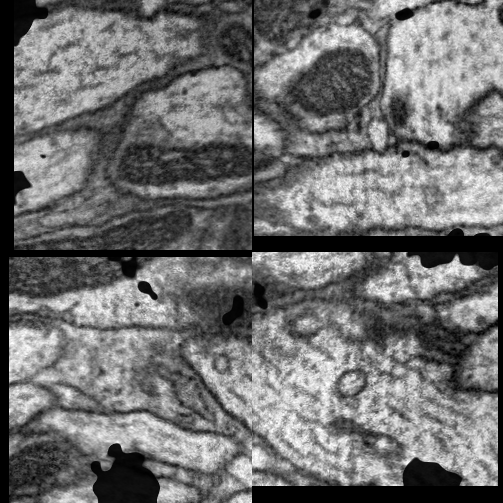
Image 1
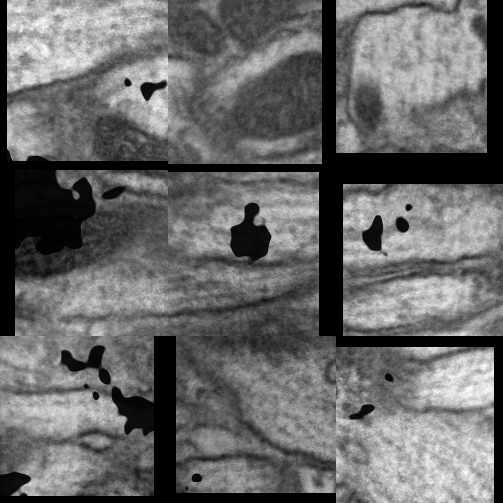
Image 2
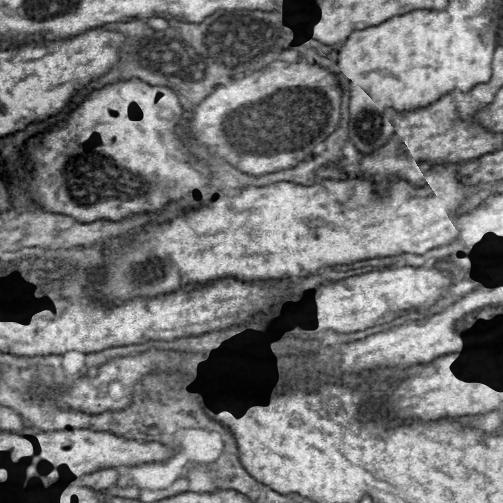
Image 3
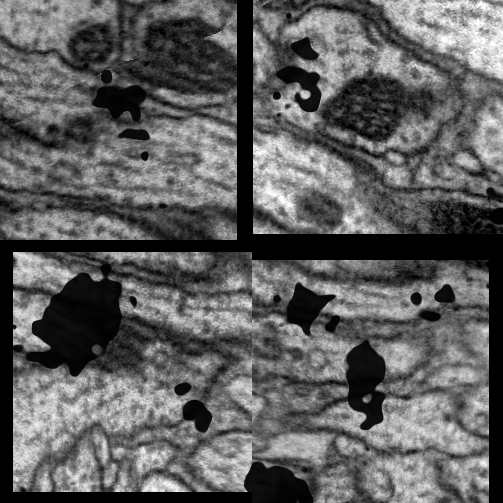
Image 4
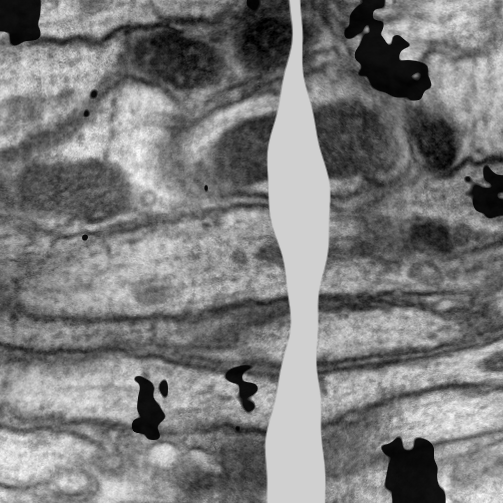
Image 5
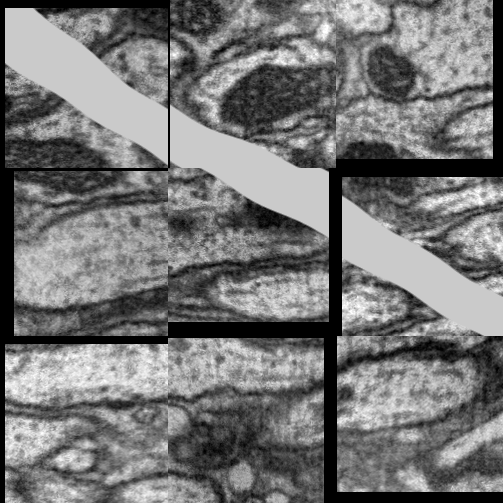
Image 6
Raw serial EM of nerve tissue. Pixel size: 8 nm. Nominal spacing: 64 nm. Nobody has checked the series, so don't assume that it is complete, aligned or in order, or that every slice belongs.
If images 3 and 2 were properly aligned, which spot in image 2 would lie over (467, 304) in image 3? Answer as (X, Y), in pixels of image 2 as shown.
(489, 314)

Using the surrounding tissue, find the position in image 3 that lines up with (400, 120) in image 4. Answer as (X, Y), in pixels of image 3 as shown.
(54, 189)

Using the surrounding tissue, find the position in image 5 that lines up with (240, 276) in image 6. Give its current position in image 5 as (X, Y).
(264, 317)

